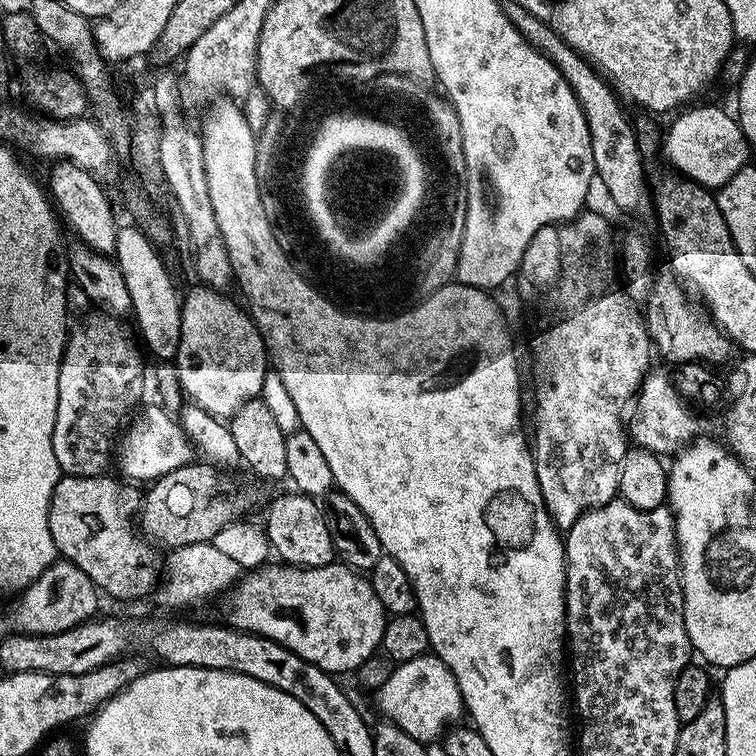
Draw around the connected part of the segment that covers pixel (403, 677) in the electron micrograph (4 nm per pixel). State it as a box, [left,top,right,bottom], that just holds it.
[374,654,466,746]

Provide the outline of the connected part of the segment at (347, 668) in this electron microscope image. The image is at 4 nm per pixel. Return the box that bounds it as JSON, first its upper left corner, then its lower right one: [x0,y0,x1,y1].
[223,562,386,674]

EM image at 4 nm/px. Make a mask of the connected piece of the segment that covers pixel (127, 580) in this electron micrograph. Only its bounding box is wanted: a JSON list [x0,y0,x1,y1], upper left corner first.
[50,475,162,600]

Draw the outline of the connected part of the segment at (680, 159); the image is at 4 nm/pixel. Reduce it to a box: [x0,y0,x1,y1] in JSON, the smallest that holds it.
[662,108,750,190]

